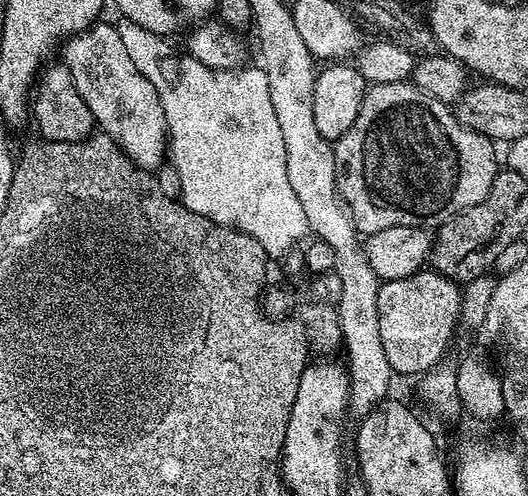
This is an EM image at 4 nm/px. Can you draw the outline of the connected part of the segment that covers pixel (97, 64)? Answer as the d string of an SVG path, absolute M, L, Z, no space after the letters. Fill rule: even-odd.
M96 23L91 28L82 29L80 33L66 38L61 45L61 63L69 67L69 75L73 75L73 83L81 99L85 99L85 107L93 111L96 126L117 142L132 163L144 171L155 171L155 168L165 161L165 154L169 149L165 111L161 107L161 99L153 83L149 83L149 79L145 79L145 75L141 75L141 71L137 71L137 66L130 61L125 47L121 44L118 28L114 24L103 24Z

